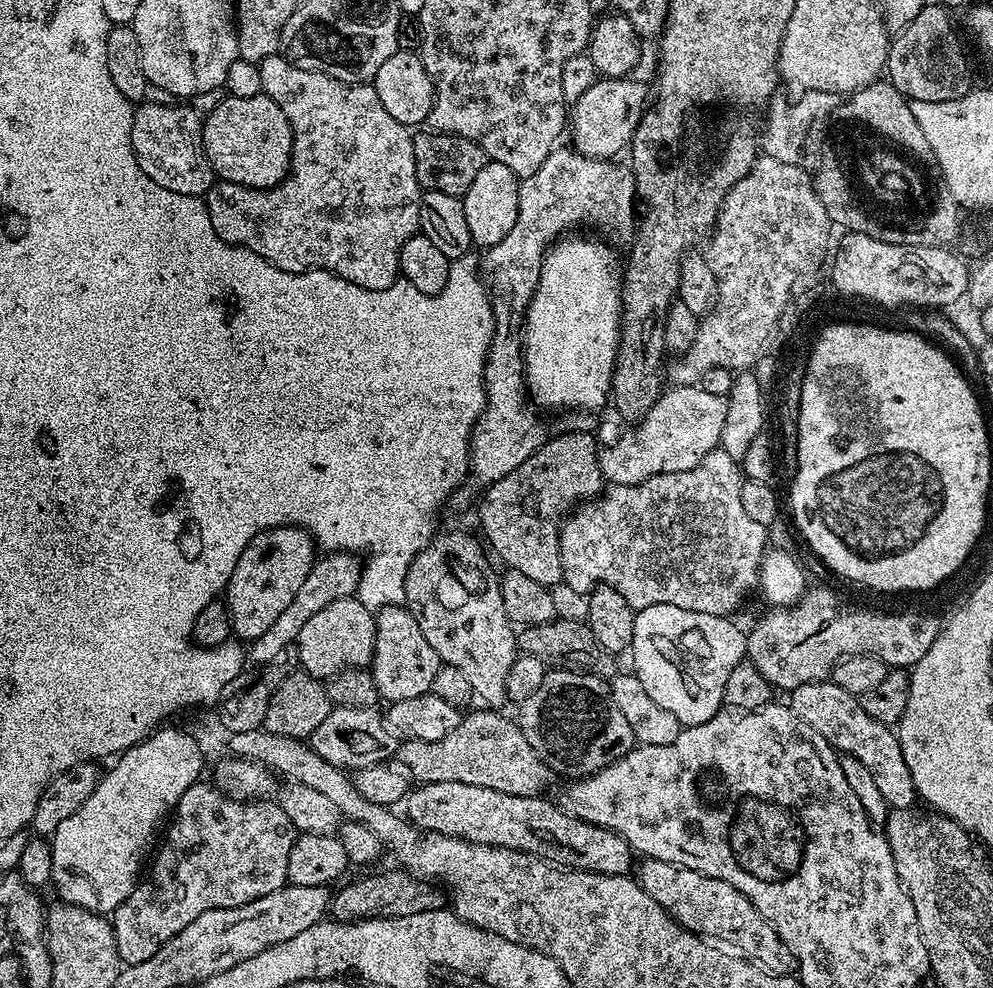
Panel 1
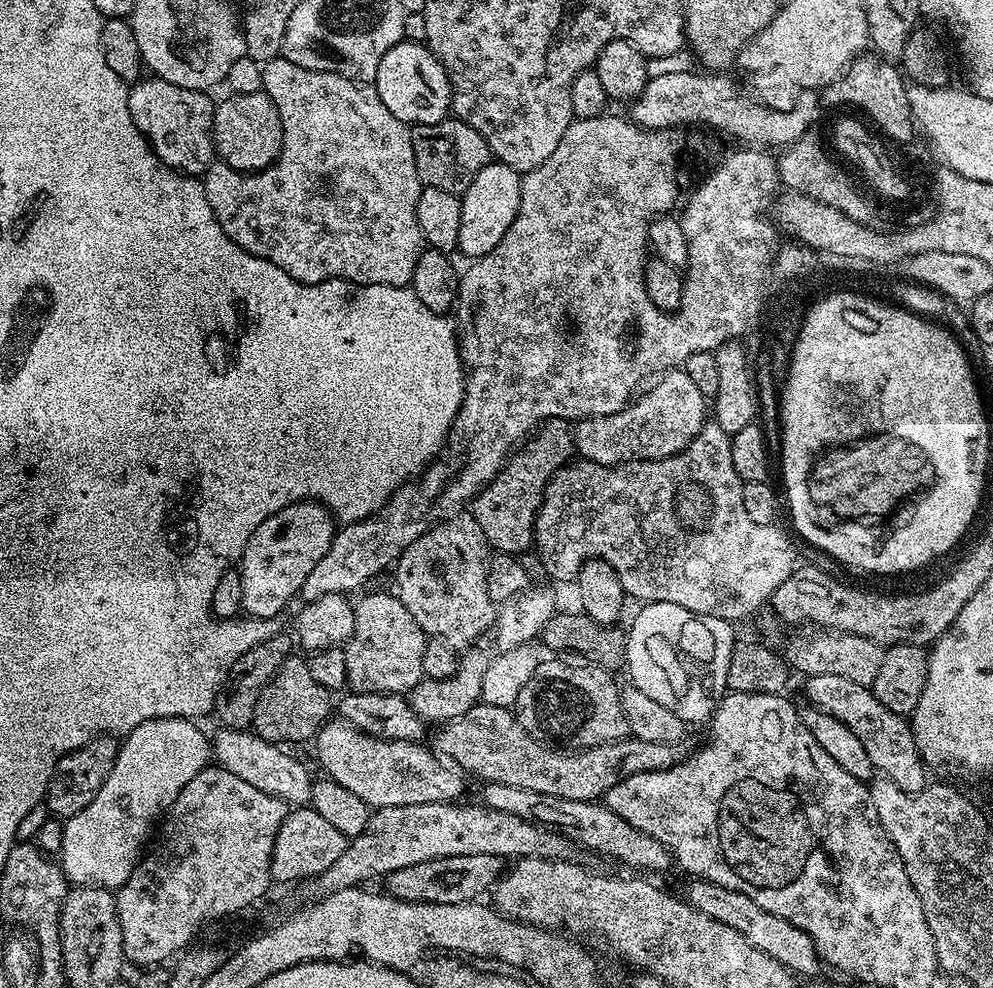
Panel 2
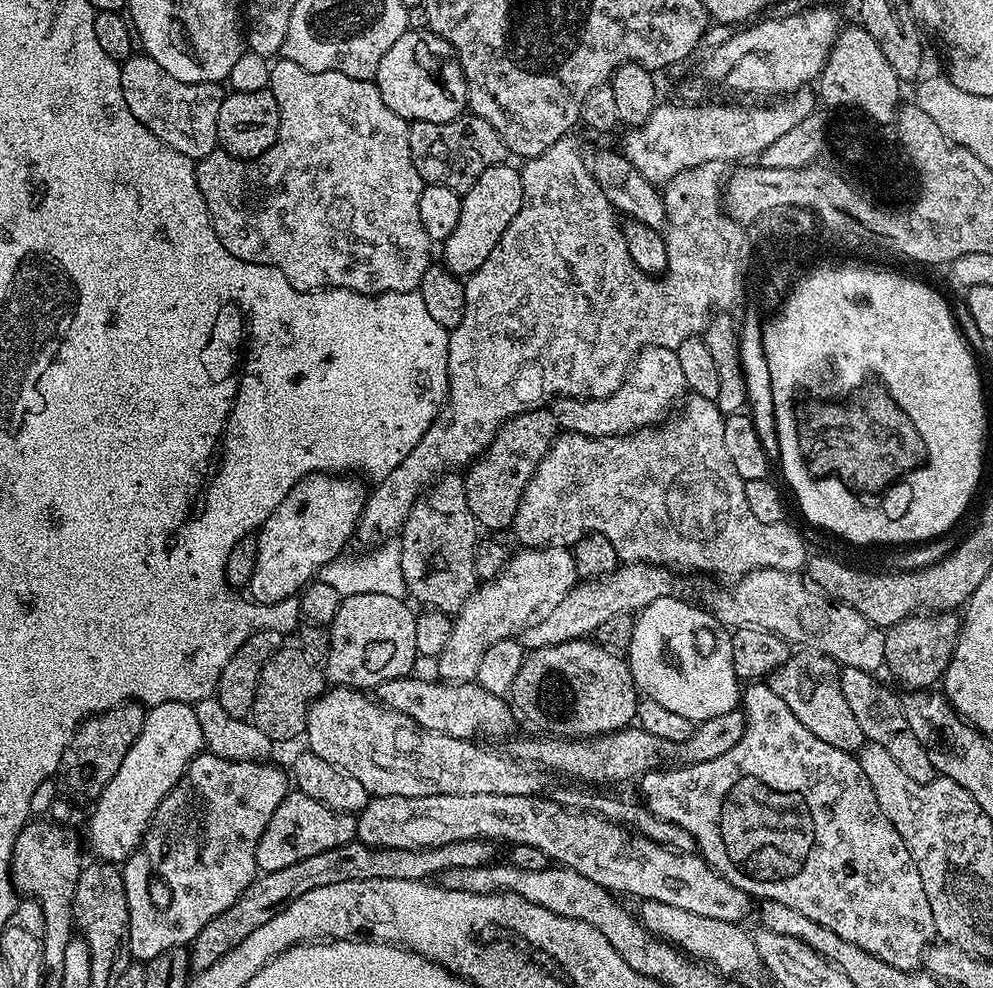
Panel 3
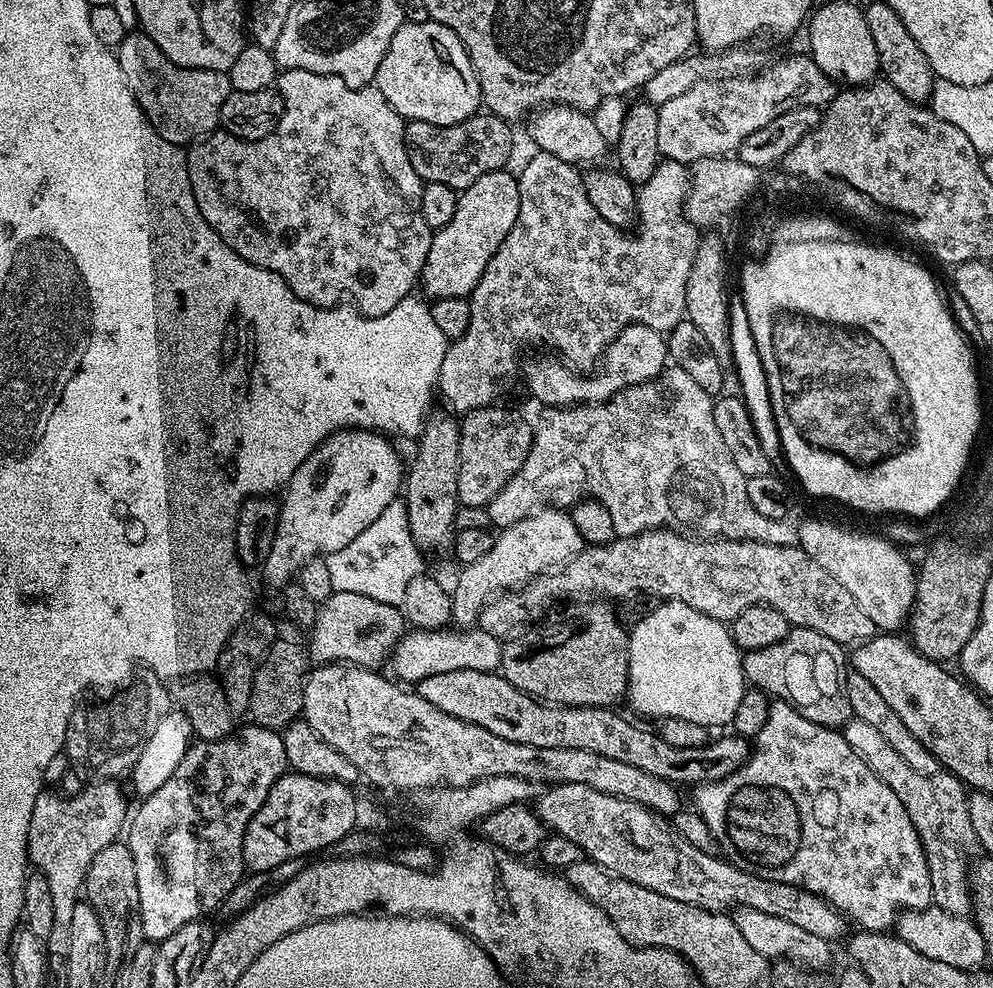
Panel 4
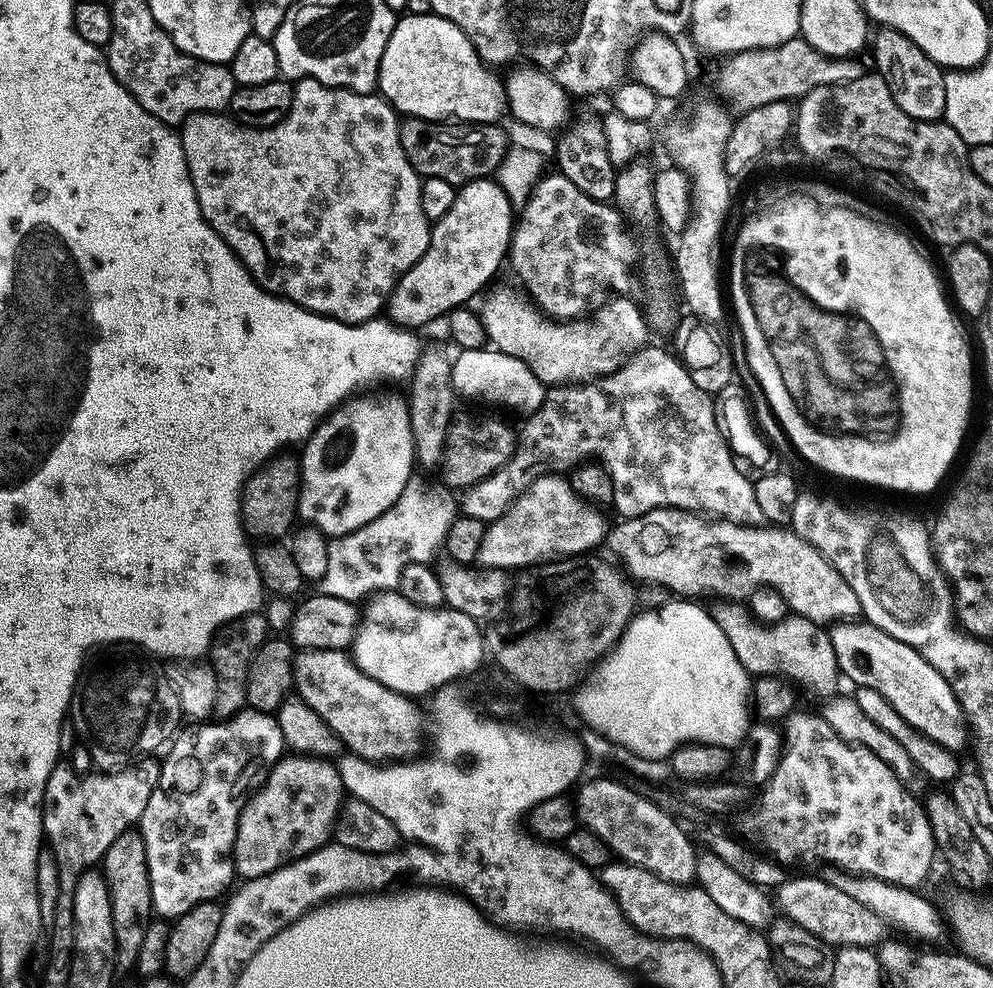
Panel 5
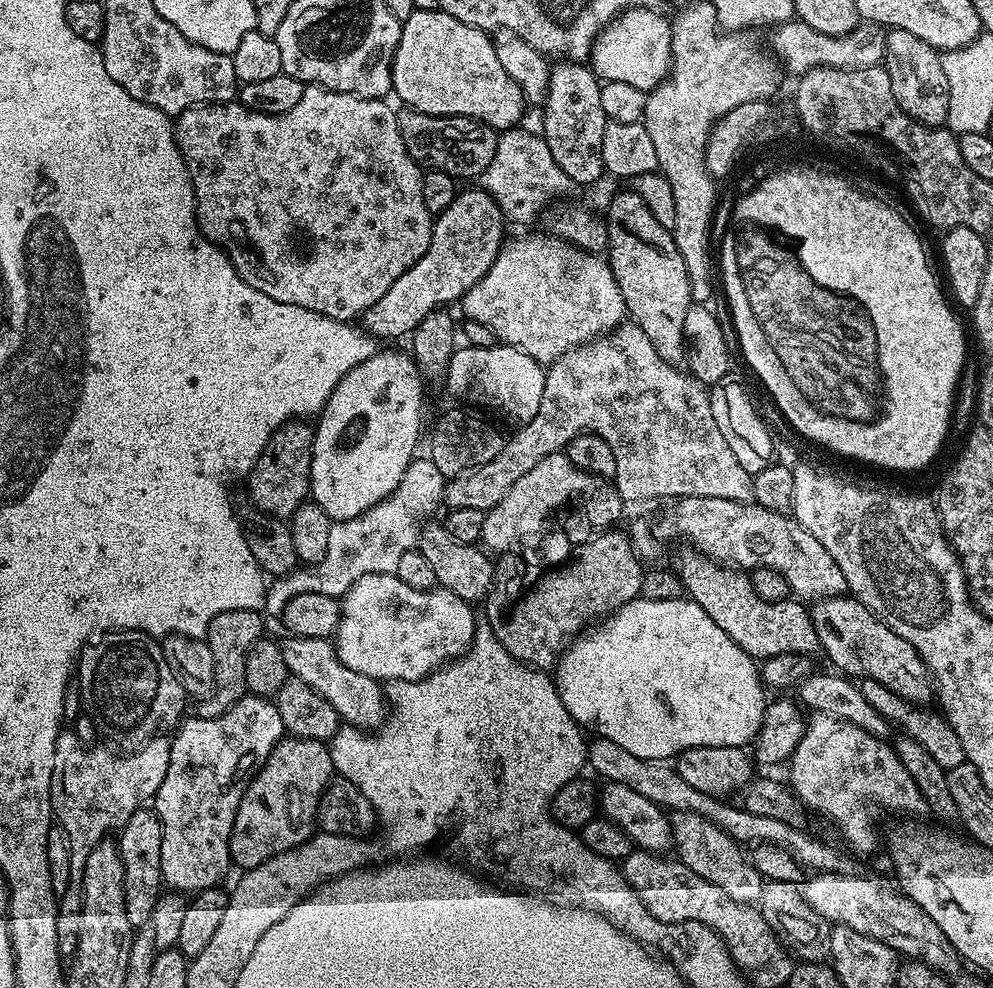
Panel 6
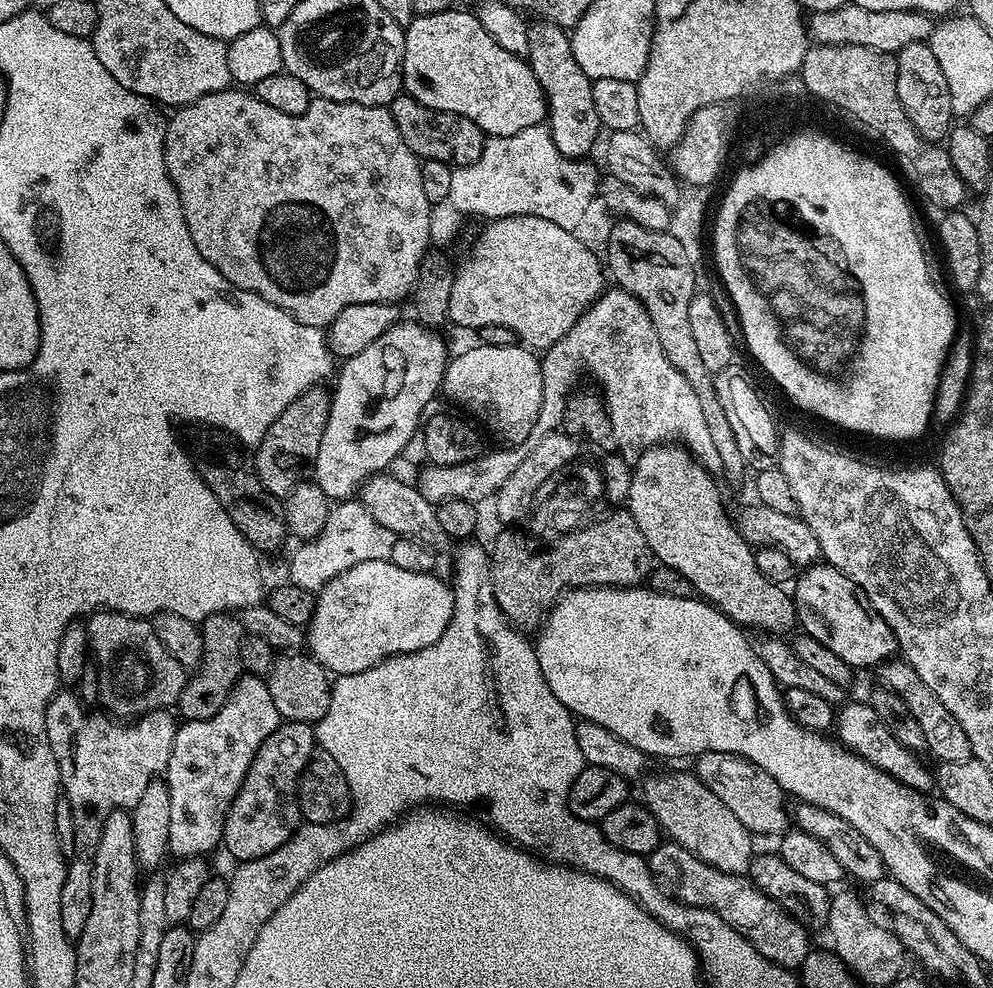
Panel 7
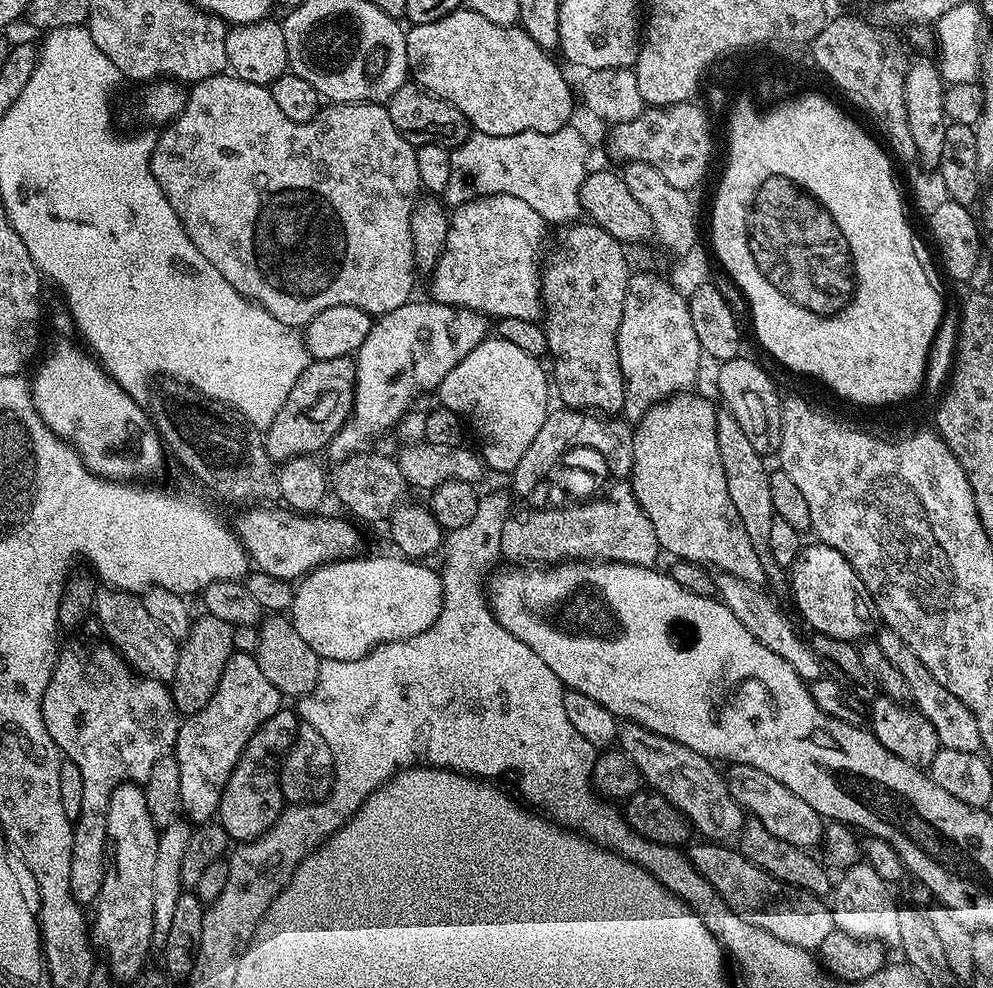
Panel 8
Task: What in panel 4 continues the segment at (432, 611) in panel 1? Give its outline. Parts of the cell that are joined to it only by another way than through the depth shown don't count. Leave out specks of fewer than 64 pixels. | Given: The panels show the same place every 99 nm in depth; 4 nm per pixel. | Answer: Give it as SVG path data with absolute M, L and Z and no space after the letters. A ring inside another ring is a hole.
M433 411L424 421L416 448L416 457L406 468L406 479L402 484L402 501L409 516L409 530L414 542L424 554L444 552L453 547L456 512L461 503L458 498L458 466L460 465L460 426L457 417L451 411Z

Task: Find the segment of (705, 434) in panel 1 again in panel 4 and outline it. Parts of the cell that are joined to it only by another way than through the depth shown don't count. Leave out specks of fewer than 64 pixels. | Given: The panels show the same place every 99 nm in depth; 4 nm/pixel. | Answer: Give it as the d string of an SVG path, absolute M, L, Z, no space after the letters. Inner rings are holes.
M631 324L620 331L616 341L604 352L604 359L598 370L591 374L577 374L567 363L551 355L537 356L540 356L537 360L523 361L522 372L524 368L524 380L528 383L533 398L544 404L545 409L603 404L605 400L617 396L627 388L657 379L670 360L665 333L641 324Z

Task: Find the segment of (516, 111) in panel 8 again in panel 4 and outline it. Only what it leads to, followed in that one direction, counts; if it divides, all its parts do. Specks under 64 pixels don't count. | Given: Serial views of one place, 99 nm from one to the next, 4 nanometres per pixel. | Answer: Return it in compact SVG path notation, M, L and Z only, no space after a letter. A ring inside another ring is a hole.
M437 20L400 25L378 66L374 86L405 121L463 124L482 108L478 78L458 34Z

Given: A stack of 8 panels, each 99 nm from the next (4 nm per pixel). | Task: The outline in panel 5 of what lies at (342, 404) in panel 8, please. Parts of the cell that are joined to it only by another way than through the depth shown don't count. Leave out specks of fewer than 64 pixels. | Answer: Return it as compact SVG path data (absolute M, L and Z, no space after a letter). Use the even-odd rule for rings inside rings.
M288 454L277 455L275 458L269 460L267 464L257 468L255 474L253 474L252 477L250 477L250 479L244 483L244 489L242 489L240 492L240 519L243 523L245 533L247 533L247 535L251 537L253 541L260 540L256 542L276 542L281 539L279 536L285 535L284 537L287 537L289 533L293 531L294 525L292 525L292 519L295 521L298 516L298 513L296 511L296 503L298 502L298 498L300 497L300 466L295 455L284 455Z

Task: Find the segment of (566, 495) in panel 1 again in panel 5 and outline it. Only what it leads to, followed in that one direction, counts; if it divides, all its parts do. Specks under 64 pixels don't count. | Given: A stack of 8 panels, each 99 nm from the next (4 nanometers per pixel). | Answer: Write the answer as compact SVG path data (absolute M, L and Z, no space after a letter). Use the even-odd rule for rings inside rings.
M457 411L446 434L444 458L438 465L438 472L444 475L442 484L451 490L463 490L482 482L482 478L494 474L515 454L517 439L517 429L496 416L475 416L472 412Z

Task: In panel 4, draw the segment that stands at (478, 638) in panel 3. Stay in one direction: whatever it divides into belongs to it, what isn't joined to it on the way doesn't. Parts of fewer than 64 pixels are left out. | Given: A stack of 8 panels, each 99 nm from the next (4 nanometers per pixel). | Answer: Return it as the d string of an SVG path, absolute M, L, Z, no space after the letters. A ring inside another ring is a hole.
M558 508L533 512L525 520L519 520L514 526L503 529L495 537L485 557L459 569L456 588L451 589L453 621L460 626L475 625L486 607L484 596L496 598L517 591L538 576L547 576L553 570L563 569L585 546L571 515Z

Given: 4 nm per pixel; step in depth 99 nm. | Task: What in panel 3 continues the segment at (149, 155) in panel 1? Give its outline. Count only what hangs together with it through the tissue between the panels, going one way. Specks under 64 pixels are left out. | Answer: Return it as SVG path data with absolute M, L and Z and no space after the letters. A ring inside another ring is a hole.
M133 54L120 64L122 98L130 106L130 114L145 124L166 146L198 161L217 151L218 110L222 110L226 92L220 84L191 84L170 78L154 58Z

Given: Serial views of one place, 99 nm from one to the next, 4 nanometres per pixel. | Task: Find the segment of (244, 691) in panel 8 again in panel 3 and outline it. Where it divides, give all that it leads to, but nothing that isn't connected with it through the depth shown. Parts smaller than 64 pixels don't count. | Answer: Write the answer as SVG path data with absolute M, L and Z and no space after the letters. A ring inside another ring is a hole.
M205 750L193 758L170 794L162 798L140 847L122 864L126 906L130 910L128 954L133 961L147 962L166 954L166 950L191 945L202 926L234 906L256 879L256 851L262 830L266 830L266 822L270 822L274 810L282 806L290 791L289 773L268 763L227 760Z

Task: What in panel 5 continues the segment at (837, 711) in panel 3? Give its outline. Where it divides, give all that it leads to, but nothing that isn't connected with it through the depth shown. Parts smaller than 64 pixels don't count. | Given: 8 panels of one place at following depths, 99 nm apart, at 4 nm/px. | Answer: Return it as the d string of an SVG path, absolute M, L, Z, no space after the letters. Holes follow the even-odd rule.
M724 602L719 607L714 612L718 626L722 634L730 638L730 646L734 646L738 662L742 662L742 666L753 677L779 676L793 685L801 684L806 691L813 692L819 698L837 695L839 688L836 687L842 684L842 677L827 627L795 614L785 616L777 624L762 624L743 603Z

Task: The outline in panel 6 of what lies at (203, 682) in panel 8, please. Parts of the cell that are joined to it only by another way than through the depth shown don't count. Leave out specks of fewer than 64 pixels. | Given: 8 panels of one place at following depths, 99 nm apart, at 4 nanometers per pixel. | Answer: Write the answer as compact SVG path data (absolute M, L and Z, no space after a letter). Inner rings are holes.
M226 610L226 614L218 614L218 618L214 618L208 627L207 641L210 646L210 654L214 654L214 678L216 686L210 695L203 697L199 701L200 704L196 708L195 715L202 720L213 720L222 715L226 710L230 710L230 706L234 706L234 702L241 700L248 692L246 684L246 656L254 642L265 635L264 630L265 617L257 610Z

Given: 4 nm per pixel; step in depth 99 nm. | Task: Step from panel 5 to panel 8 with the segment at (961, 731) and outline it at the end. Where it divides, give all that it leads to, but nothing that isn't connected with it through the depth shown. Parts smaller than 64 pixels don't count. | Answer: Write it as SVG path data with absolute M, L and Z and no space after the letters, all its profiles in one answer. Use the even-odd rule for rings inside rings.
M812 542L809 548L808 545L801 547L790 569L790 588L791 584L796 608L813 633L859 642L877 631L878 613L870 590L866 590L854 566L850 566L850 562L829 544Z

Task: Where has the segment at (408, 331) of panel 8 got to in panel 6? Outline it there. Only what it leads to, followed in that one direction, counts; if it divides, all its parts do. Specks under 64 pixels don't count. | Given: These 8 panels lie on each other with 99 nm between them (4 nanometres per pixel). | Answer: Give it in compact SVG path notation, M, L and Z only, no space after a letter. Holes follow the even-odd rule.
M378 350L373 356L366 358L366 362L354 366L340 379L338 386L334 386L314 424L308 479L311 503L319 506L331 520L335 522L357 518L376 503L386 499L402 481L402 474L418 452L416 443L420 440L424 387L426 381L407 351L384 350Z

